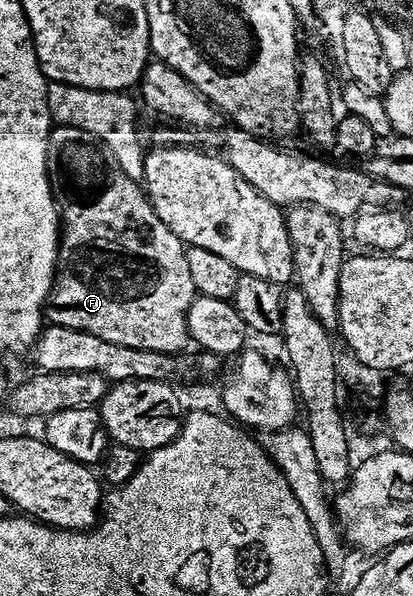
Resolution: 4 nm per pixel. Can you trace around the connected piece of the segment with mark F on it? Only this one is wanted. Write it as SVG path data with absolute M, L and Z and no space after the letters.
M67 126L53 127L48 133L48 183L52 186L52 197L56 199L56 206L60 213L60 252L56 255L56 279L52 281L52 293L48 295L46 305L46 320L49 325L60 325L74 330L82 330L86 334L94 334L94 338L102 338L111 344L118 346L130 346L141 348L147 352L166 352L180 354L184 347L189 347L190 337L188 334L188 311L198 293L194 286L194 278L190 278L190 266L186 266L184 253L186 245L161 222L158 214L152 211L152 204L141 185L135 180L126 178L114 163L111 156L103 147L81 138L82 133L78 128Z

